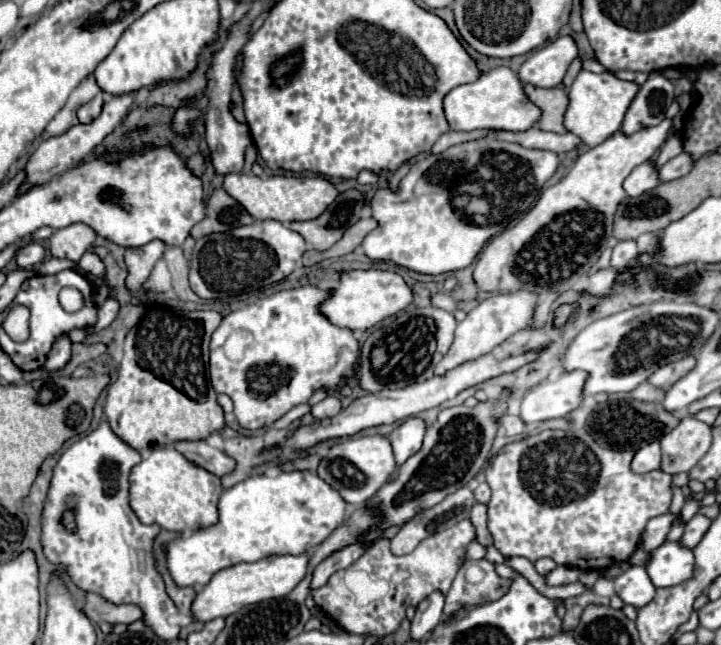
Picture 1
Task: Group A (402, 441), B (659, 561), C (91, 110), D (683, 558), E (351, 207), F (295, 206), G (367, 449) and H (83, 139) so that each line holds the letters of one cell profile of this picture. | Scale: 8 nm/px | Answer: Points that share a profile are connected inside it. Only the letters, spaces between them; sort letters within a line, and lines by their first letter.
A
B D
C
E
F
G
H

